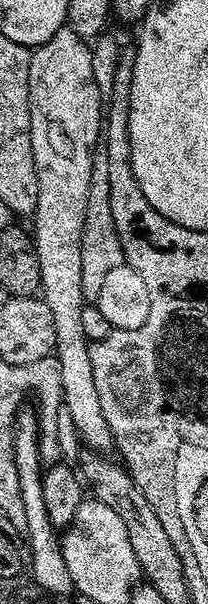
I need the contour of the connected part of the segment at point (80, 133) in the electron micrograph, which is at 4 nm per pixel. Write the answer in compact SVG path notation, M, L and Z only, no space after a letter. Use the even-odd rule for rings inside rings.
M70 28L59 30L45 44L31 50L29 60L29 120L31 121L31 143L33 164L37 172L37 208L33 215L35 230L33 241L37 260L41 268L41 299L53 312L56 328L54 361L61 368L63 404L67 405L76 424L76 430L84 443L95 452L110 451L113 446L111 429L101 412L101 396L97 396L97 383L93 380L93 365L89 360L91 343L85 336L81 324L81 312L85 299L81 292L81 236L85 228L85 212L89 204L89 184L93 168L93 151L101 138L101 127L105 122L105 100L99 91L97 80L93 80L93 56L88 39Z

